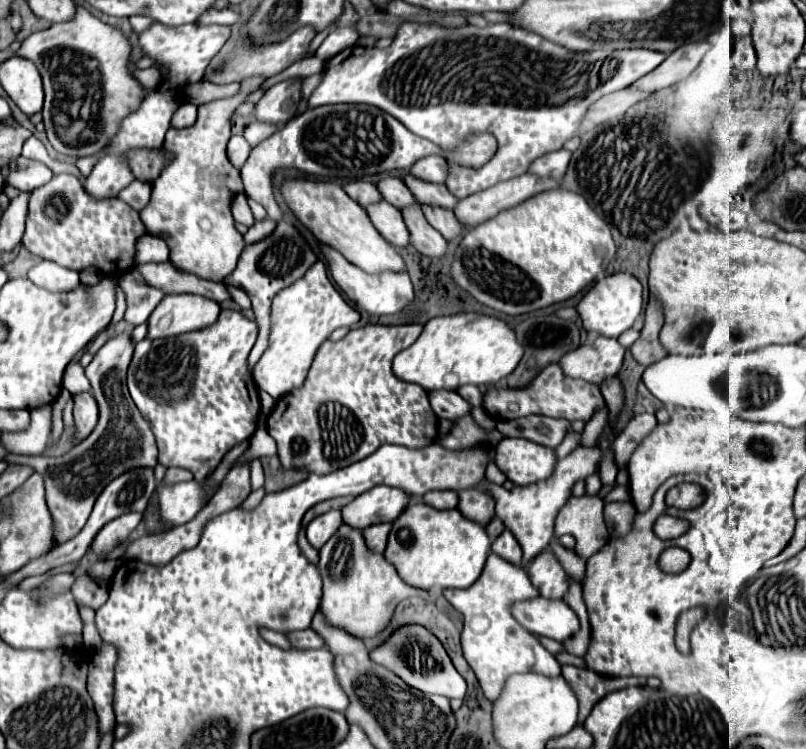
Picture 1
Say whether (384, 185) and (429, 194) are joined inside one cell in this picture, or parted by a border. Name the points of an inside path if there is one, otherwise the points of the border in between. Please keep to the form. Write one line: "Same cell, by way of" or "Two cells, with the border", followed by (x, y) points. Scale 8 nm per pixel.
Two cells, with the border (401, 176), (402, 180), (407, 184), (407, 187), (409, 187), (409, 189), (411, 190), (411, 193), (415, 195), (415, 199), (418, 201), (419, 205)

